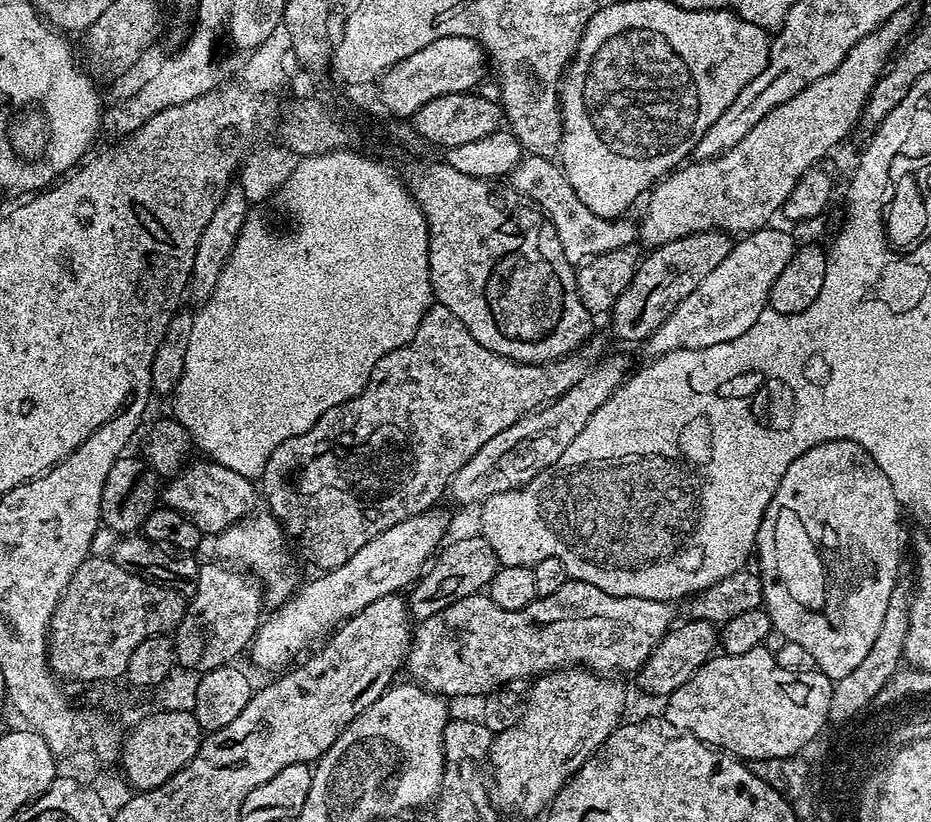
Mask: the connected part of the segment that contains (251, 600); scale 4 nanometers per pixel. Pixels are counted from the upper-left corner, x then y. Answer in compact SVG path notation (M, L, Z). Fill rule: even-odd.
M215 563L200 564L196 590L187 601L182 622L174 630L176 663L181 669L193 668L196 674L232 664L235 656L253 643L262 619L262 592L257 581L227 563Z

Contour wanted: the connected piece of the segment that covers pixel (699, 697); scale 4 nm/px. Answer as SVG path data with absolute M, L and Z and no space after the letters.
M761 646L746 650L746 654L713 655L688 682L666 697L668 720L680 734L704 736L703 743L731 754L744 762L756 760L756 740L764 740L768 752L780 752L780 728L788 728L788 696L831 696L834 684L824 684L824 673L819 670L797 674L778 666L775 655Z

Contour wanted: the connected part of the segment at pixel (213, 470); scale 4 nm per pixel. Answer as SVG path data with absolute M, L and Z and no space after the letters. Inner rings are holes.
M193 459L185 463L180 471L163 485L162 500L167 507L194 522L201 534L219 534L225 532L231 524L237 524L245 516L252 515L257 507L258 488L248 481L251 479L245 473L230 470L227 464L219 463L215 459L203 459Z

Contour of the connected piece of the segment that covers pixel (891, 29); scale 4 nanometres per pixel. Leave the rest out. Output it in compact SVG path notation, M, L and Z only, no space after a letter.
M908 10L895 12L887 22L859 40L830 74L818 78L818 82L810 82L806 90L794 94L782 106L774 106L770 114L752 127L750 134L719 156L688 162L669 171L647 197L644 217L638 220L639 243L651 250L695 232L719 230L747 234L769 227L773 223L772 215L783 209L798 178L814 162L825 159L828 151L842 143L848 131L863 117L864 103L872 87L898 45L913 31L910 13Z

